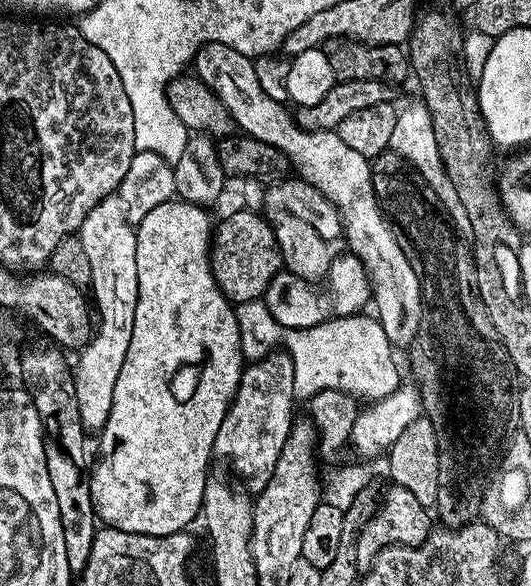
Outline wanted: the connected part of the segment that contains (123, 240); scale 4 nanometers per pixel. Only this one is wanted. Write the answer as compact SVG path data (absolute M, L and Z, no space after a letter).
M112 196L103 202L98 202L85 216L80 224L77 236L81 240L81 248L85 248L85 256L89 256L91 269L90 289L95 289L93 302L97 307L97 329L93 337L78 355L79 363L74 363L75 395L77 408L81 412L81 424L88 432L102 431L107 423L109 408L113 404L113 384L117 384L117 376L121 373L121 364L125 364L125 352L129 352L129 340L133 336L133 316L137 308L137 240L135 239L136 227L126 219L125 208L122 200Z

